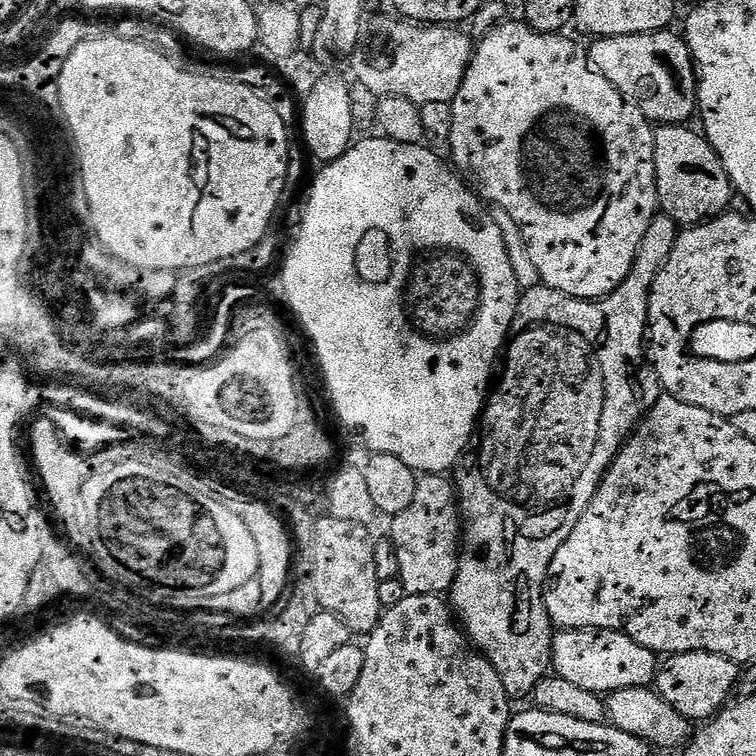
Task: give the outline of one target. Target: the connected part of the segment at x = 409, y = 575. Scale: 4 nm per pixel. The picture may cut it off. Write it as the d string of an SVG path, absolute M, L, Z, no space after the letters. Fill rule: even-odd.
M424 474L416 481L414 502L406 510L394 517L392 540L396 543L396 564L400 567L400 576L408 580L409 589L428 590L440 594L449 587L458 565L460 565L462 519L458 503L457 489L453 481L444 474Z

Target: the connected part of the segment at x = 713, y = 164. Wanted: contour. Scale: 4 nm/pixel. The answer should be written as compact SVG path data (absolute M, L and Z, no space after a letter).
M662 124L655 129L656 134L656 189L660 195L660 208L663 215L674 218L677 225L691 226L703 224L729 211L728 204L734 200L734 189L726 170L722 166L720 156L708 145L707 139L699 131L691 132L691 127L678 124Z

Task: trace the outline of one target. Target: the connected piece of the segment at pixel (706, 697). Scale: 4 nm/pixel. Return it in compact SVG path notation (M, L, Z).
M678 652L665 660L668 661L665 664L663 661L656 669L654 691L670 702L670 706L674 706L674 710L678 710L678 714L685 716L689 722L707 722L723 712L733 699L742 675L741 665L709 652Z

